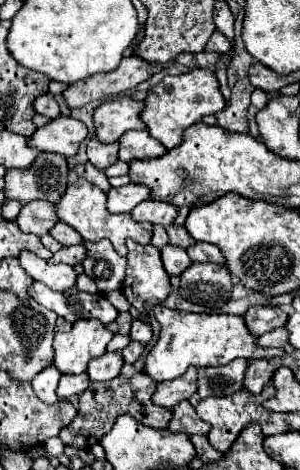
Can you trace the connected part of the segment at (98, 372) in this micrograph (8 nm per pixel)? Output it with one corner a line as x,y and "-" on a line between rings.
104,353
102,357
92,359
88,363
86,373
92,381
110,381
110,379
120,375
122,365
124,365
124,361
122,361
120,353

